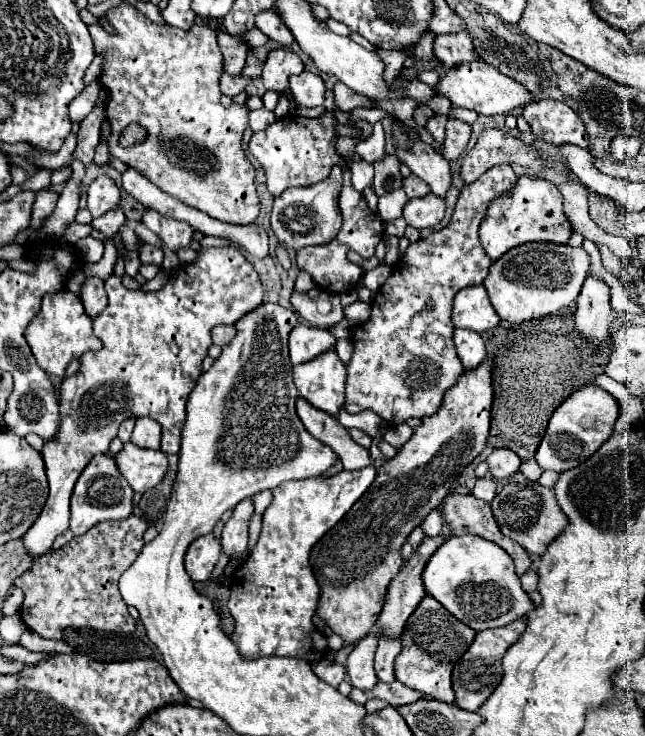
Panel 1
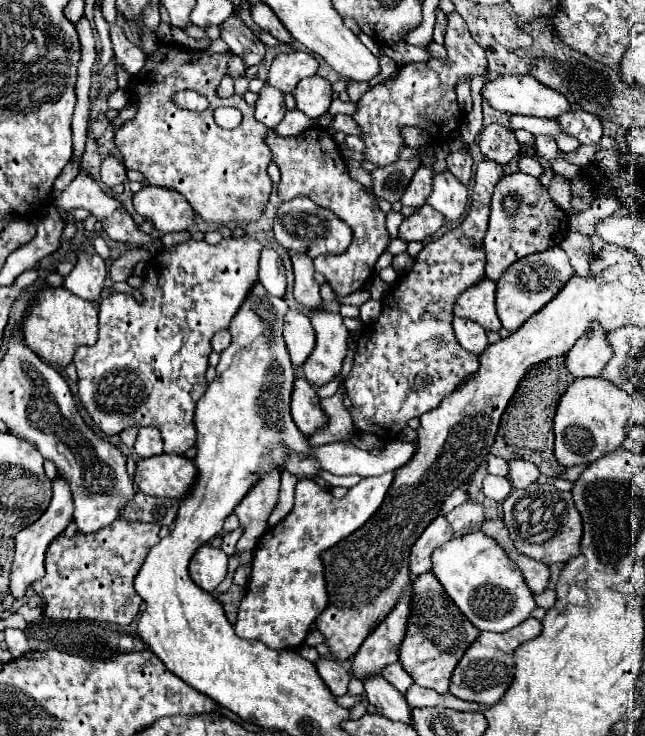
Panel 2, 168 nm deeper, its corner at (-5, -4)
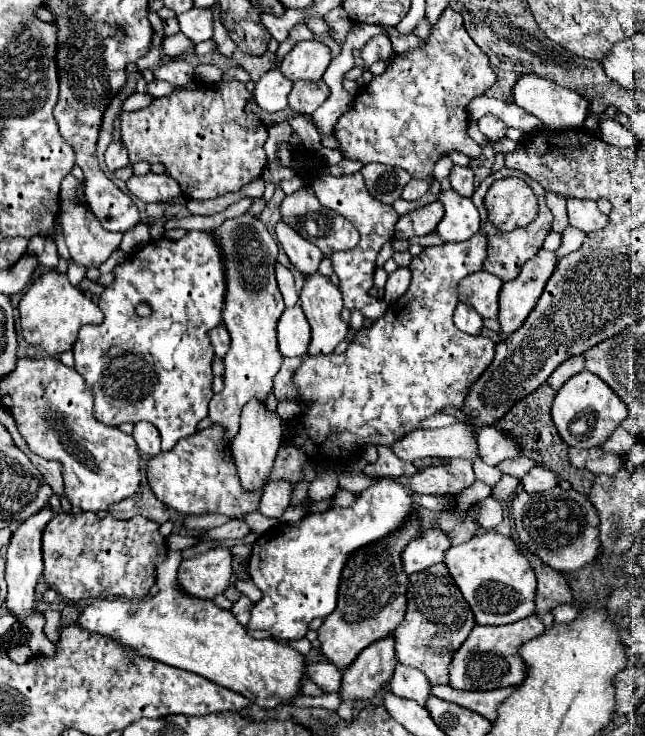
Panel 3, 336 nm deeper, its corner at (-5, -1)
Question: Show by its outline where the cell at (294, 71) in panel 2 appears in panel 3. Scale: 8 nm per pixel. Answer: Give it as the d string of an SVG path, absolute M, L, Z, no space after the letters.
M319 39L299 41L283 59L281 71L287 79L297 81L319 81L331 61L331 49Z

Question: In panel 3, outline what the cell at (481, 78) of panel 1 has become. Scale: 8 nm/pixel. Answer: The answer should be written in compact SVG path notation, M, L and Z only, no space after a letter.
M523 75L523 77L519 77L519 81L515 83L511 93L513 93L513 101L521 109L525 109L527 113L535 115L549 129L575 129L575 127L583 127L583 121L585 121L585 117L589 113L589 103L587 103L585 97L581 97L579 93L575 93L575 91L567 89L567 87L555 85L549 79L537 77L537 75Z

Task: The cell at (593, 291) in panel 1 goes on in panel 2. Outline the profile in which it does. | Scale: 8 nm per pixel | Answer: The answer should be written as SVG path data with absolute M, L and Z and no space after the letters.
M595 324L595 328L587 328L587 332L575 342L575 346L567 352L567 370L577 376L601 376L605 364L611 360L611 344L607 344L607 332Z

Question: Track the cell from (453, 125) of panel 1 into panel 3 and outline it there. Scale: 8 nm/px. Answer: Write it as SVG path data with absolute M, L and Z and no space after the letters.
M453 167L451 175L451 189L457 191L461 197L471 197L473 195L473 171L469 167Z

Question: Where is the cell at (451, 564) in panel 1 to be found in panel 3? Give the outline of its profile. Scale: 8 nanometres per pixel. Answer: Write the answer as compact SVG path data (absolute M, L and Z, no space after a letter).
M497 531L477 533L473 539L447 549L445 565L479 625L507 625L535 613L535 571L511 537Z

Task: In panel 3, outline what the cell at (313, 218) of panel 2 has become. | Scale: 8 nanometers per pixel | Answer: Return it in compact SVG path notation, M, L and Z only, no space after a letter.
M305 185L305 187L301 187L299 191L295 191L293 195L285 197L285 201L283 201L283 205L281 205L281 215L283 215L281 219L283 219L289 227L293 227L299 235L303 235L303 237L305 237L307 241L311 241L313 245L317 245L325 255L331 255L331 253L335 253L335 251L351 249L355 243L359 243L359 233L357 233L357 229L355 229L345 217L341 217L339 213L323 207L323 205L317 201L311 185Z

